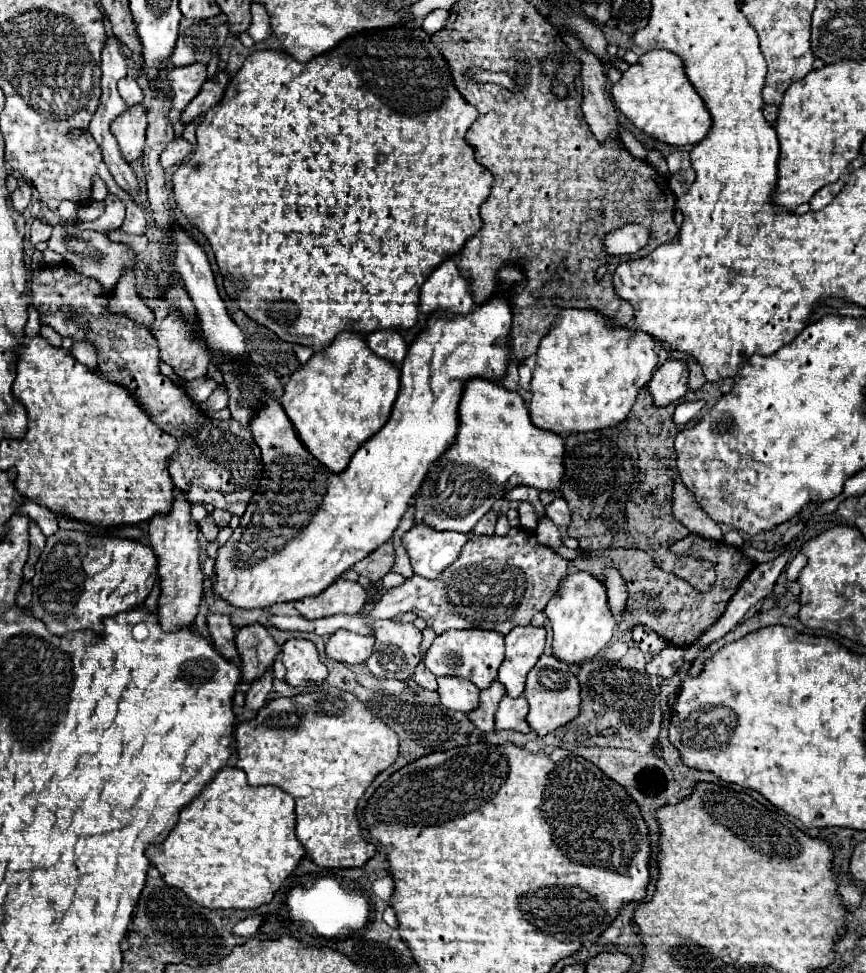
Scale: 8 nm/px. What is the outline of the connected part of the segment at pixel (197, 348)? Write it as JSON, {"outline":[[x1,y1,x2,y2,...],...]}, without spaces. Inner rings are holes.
{"outline":[[150,276,150,278,146,280,146,284,142,286,140,296,142,296,142,298,148,298,146,304,152,308,152,312,154,312,154,316,156,316,156,322,154,322,154,330,152,330,152,334,154,334,154,338,156,338,156,342,158,342,160,358,162,358,166,364,170,364,170,366,174,368,174,372,176,372,182,380,204,378,206,372,208,372,208,364,210,364,210,360,208,360,208,352,202,348,202,344,200,344,198,340,194,340,190,328,188,328,186,324,182,324,180,314,178,314,178,310,176,310,174,306,166,304,164,300,152,302,152,298,162,296,162,294,158,294,158,290,156,290,156,282,154,282,152,276]]}

